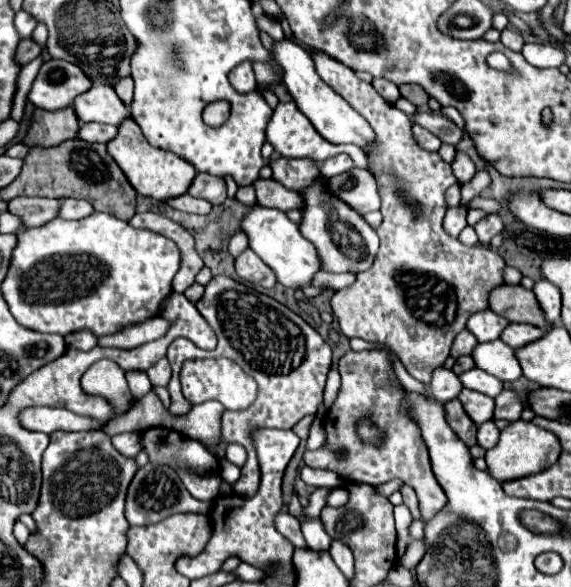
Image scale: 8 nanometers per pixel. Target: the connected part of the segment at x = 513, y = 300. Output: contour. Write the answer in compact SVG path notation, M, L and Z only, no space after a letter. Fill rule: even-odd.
M501 284L493 288L493 292L489 292L489 310L505 316L509 322L527 322L539 328L549 328L533 292L523 286Z

